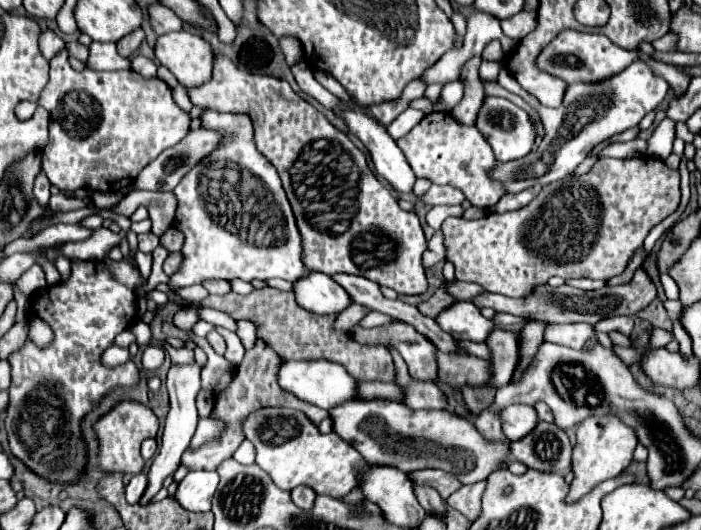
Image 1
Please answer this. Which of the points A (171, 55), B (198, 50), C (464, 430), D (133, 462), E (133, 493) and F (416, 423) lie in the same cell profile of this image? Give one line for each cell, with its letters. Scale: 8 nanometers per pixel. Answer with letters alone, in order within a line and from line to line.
A B
C F
D
E

